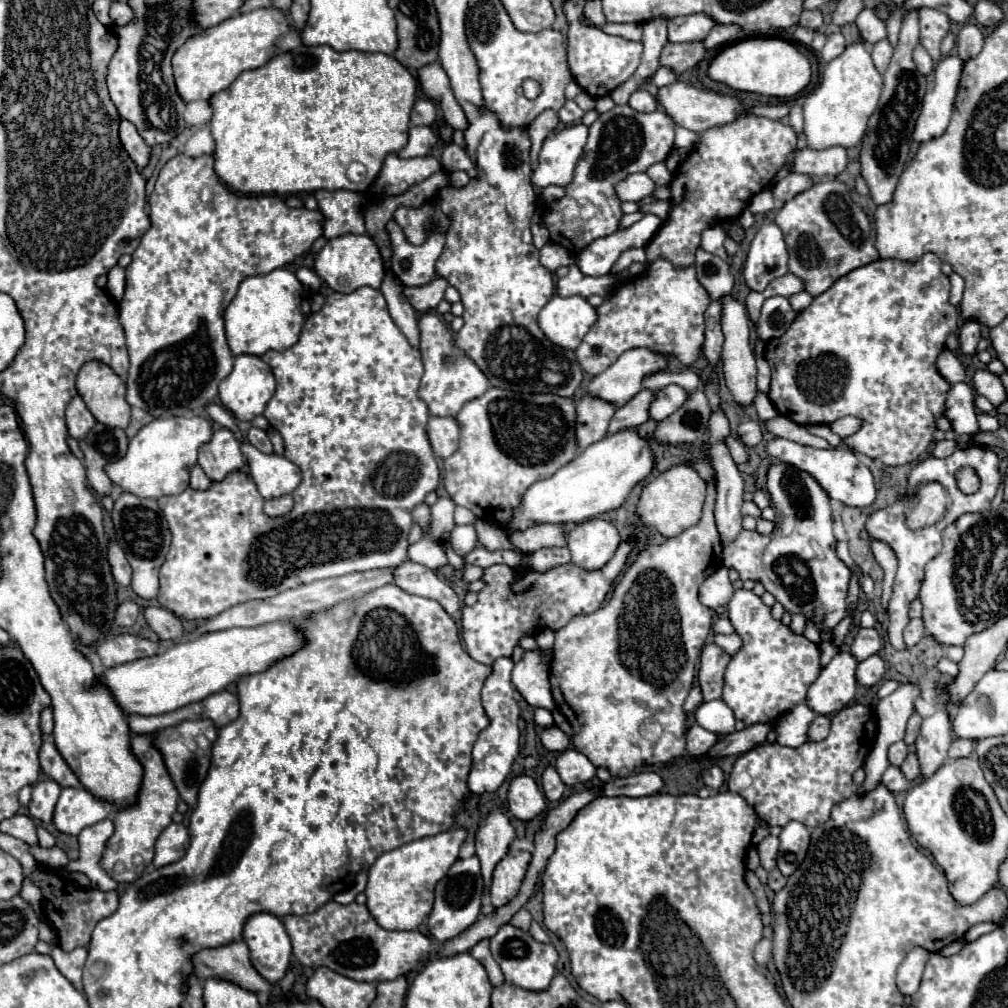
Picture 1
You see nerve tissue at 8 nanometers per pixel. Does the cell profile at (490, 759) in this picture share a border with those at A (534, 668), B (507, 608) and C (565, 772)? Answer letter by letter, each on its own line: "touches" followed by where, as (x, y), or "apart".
A: touches (511, 680)
B: touches (499, 657)
C: apart

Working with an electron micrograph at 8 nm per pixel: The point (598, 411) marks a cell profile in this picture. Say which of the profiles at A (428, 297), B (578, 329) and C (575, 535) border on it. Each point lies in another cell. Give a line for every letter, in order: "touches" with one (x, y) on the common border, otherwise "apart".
A: apart
B: apart
C: apart

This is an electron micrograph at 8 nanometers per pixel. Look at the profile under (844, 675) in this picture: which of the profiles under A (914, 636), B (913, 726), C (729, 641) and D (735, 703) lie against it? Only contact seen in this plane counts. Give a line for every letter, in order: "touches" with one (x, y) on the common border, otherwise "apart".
A: apart
B: apart
C: apart
D: touches (811, 684)

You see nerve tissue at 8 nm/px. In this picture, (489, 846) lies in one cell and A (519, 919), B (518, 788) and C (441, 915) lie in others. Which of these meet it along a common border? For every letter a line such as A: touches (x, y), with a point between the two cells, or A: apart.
A: apart
B: touches (507, 811)
C: touches (481, 871)

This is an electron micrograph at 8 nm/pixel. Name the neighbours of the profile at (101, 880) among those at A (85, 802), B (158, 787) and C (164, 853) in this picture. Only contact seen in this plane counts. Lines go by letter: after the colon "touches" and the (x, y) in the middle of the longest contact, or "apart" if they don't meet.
A: touches (94, 824)
B: touches (102, 853)
C: apart

